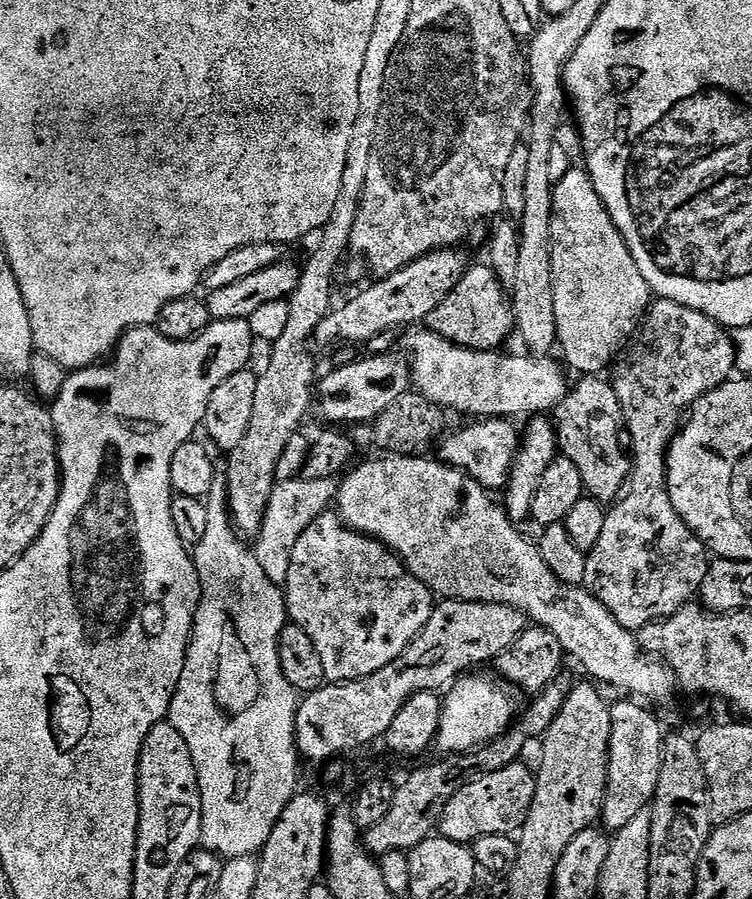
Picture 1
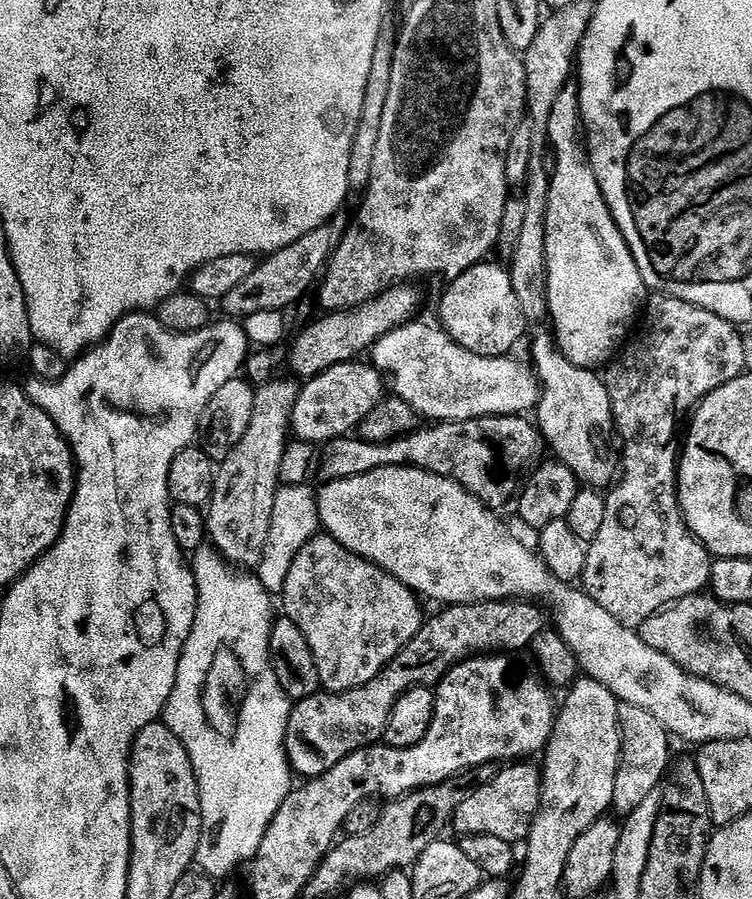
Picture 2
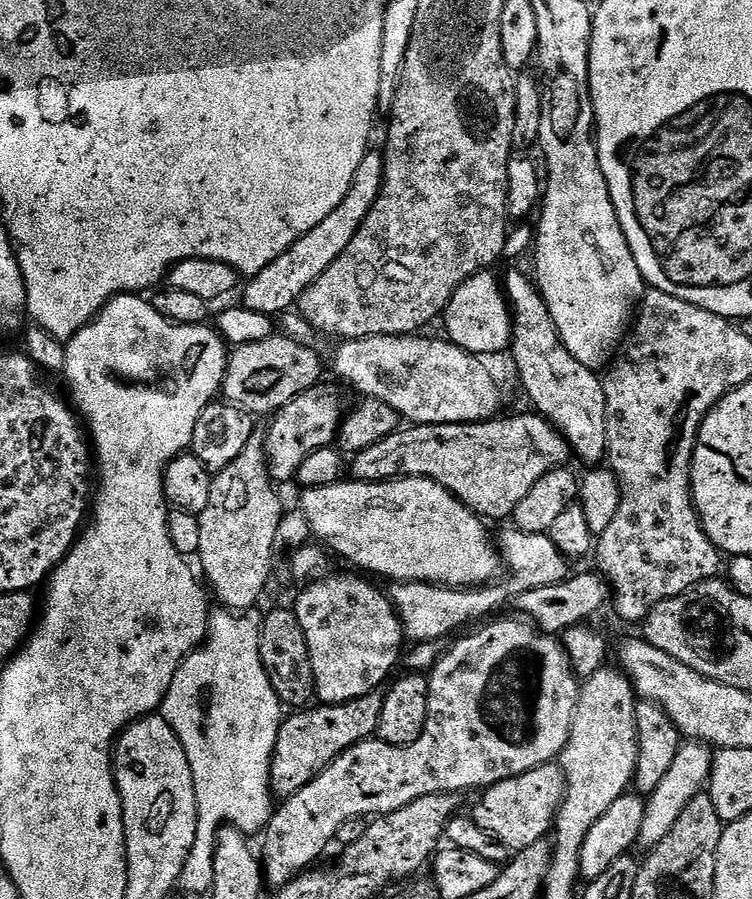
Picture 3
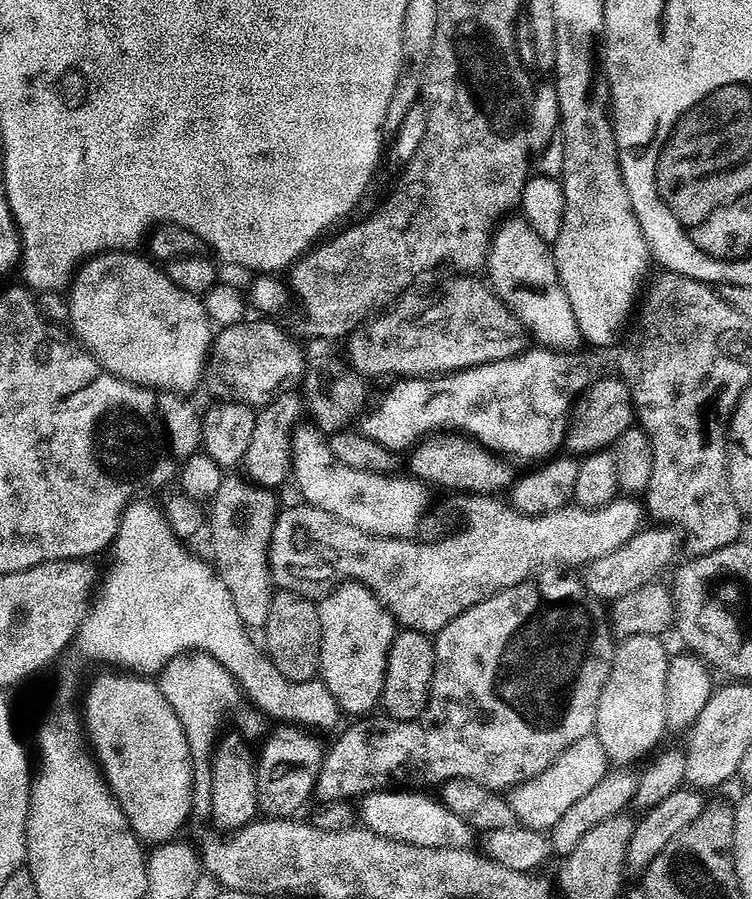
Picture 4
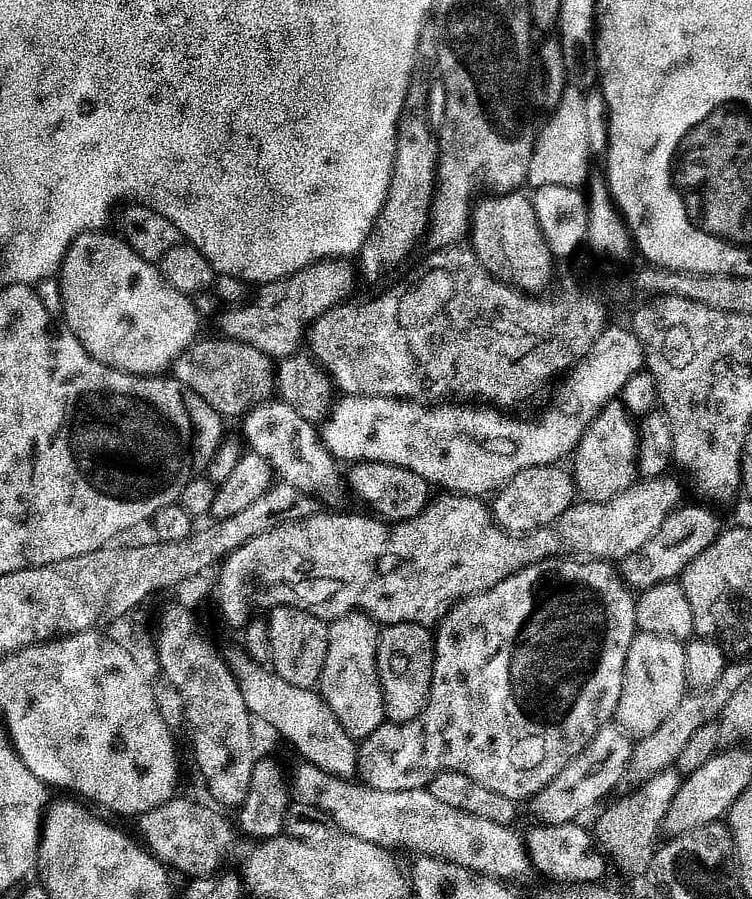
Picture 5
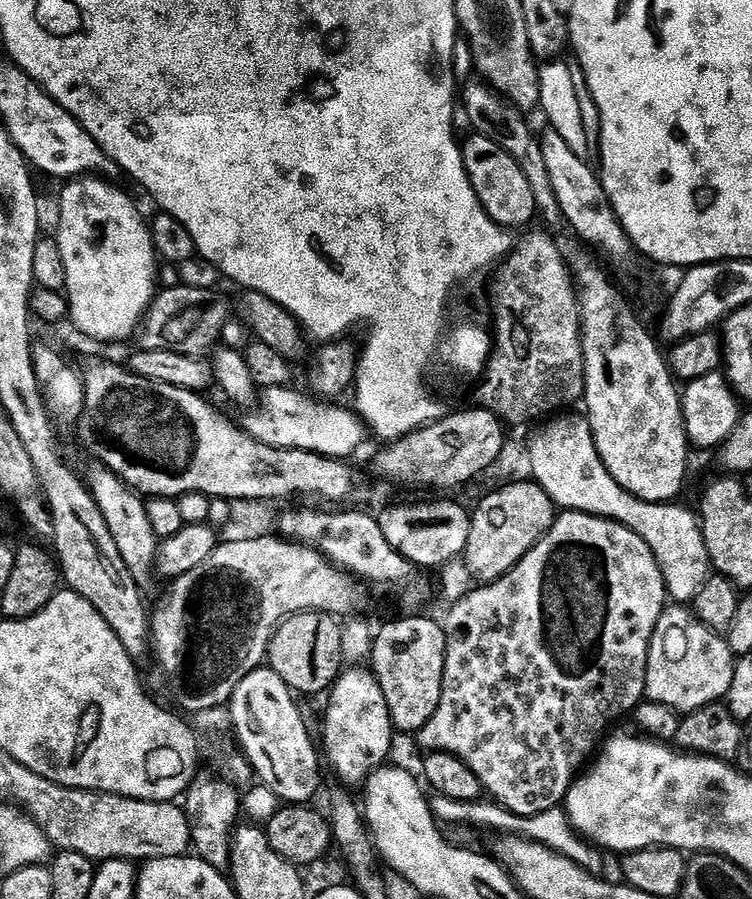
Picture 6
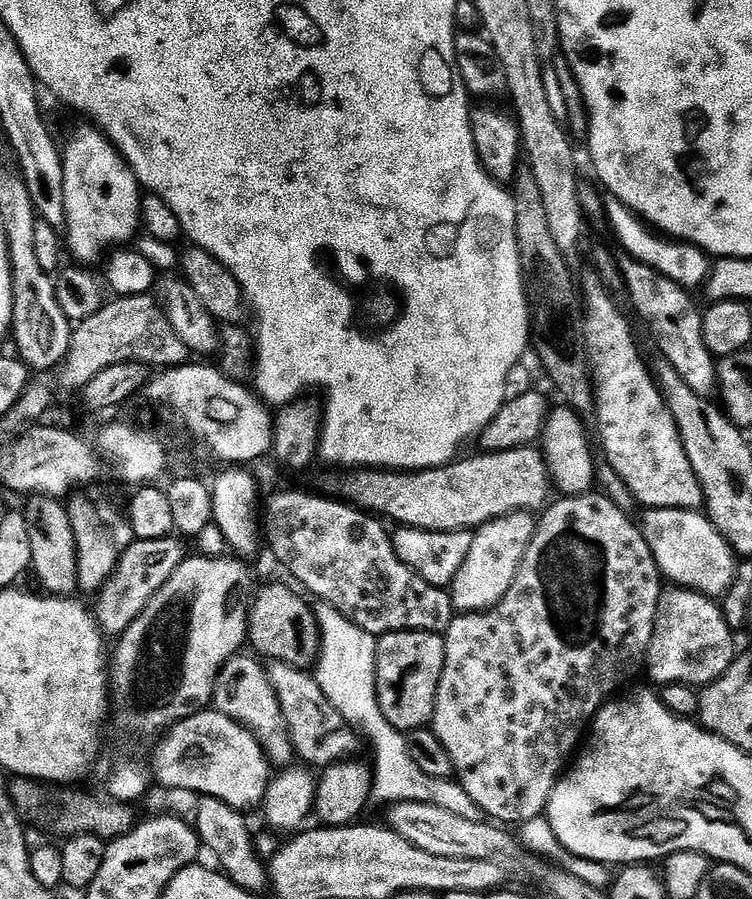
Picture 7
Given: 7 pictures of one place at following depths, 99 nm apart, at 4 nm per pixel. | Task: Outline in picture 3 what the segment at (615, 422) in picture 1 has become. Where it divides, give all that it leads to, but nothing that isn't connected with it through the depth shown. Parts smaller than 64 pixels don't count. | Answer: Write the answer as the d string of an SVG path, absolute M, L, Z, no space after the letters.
M512 272L502 280L503 290L507 295L507 301L514 313L514 335L512 337L510 355L516 359L516 372L532 399L532 404L537 413L544 419L552 421L552 427L557 428L560 435L568 441L568 447L580 460L585 460L588 466L596 466L608 455L608 403L604 393L605 385L602 383L593 369L582 366L570 350L562 342L562 338L556 329L554 318L546 306L544 297L540 295L537 285L531 279L528 280L520 272Z

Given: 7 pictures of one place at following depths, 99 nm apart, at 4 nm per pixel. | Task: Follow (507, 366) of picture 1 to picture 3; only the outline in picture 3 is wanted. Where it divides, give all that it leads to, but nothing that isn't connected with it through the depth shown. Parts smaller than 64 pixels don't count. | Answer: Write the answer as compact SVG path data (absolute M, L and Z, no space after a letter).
M368 336L364 340L343 341L334 354L334 370L360 390L361 395L394 407L403 419L413 425L470 424L495 419L502 404L502 392L485 365L487 363L449 339L423 336Z

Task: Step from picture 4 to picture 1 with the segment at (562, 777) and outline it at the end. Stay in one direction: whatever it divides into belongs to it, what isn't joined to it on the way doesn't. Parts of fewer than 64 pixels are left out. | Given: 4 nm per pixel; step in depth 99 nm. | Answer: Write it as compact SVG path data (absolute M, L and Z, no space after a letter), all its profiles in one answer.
M517 762L510 765L509 768L503 768L497 772L485 772L469 780L472 780L469 784L468 781L461 783L457 792L444 805L438 821L439 835L468 846L478 838L486 838L486 834L507 833L509 831L508 823L511 820L513 829L519 830L524 827L524 820L528 817L528 810L534 800L534 790L536 789L533 769L528 769L524 762Z

